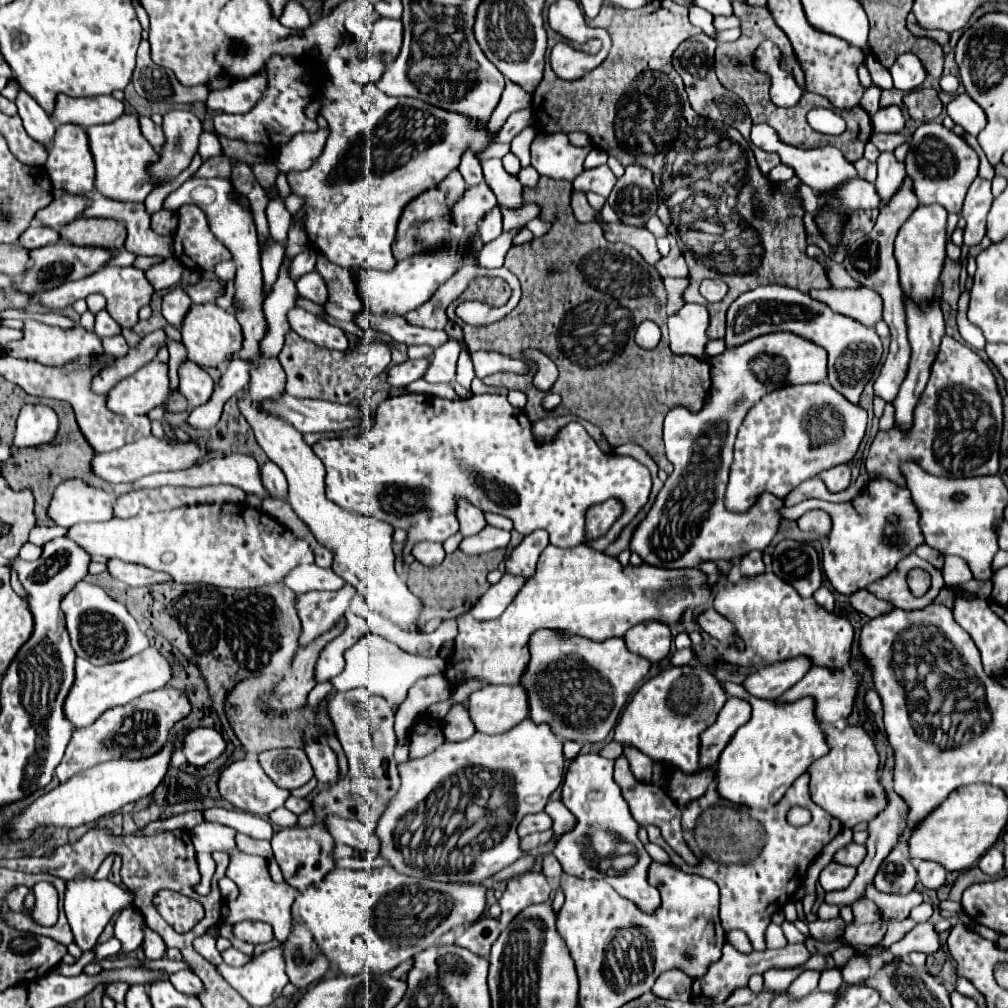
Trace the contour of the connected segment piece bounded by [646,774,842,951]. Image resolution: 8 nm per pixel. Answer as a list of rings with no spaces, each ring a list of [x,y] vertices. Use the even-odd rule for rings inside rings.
[[[802,774],[800,778],[796,778],[796,782],[788,788],[788,792],[784,794],[782,802],[768,808],[768,810],[758,810],[758,812],[750,812],[750,816],[754,820],[758,820],[764,826],[764,834],[766,834],[766,844],[762,846],[760,854],[756,854],[756,858],[750,858],[748,862],[740,862],[740,864],[720,864],[720,862],[702,862],[700,866],[688,866],[660,836],[660,828],[658,826],[646,826],[648,830],[648,838],[650,842],[658,844],[660,848],[664,848],[672,860],[674,866],[678,866],[680,870],[688,872],[688,874],[698,874],[704,878],[714,880],[720,886],[720,920],[724,930],[744,930],[752,942],[752,946],[756,951],[762,951],[766,948],[764,944],[764,930],[772,920],[772,914],[782,910],[784,904],[790,900],[790,896],[800,888],[802,878],[800,878],[800,868],[808,868],[812,864],[812,860],[822,852],[822,848],[834,840],[834,836],[840,834],[842,824],[832,818],[828,812],[824,812],[820,806],[816,806],[810,800],[808,794],[808,774]],[[790,806],[804,806],[812,812],[812,822],[806,826],[790,826],[786,822],[786,812]]]

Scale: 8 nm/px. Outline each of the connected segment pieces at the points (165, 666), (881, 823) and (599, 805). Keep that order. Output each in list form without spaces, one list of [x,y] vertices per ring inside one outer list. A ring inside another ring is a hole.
[[[148,648],[124,662],[112,662],[108,666],[92,666],[88,660],[76,658],[76,680],[64,700],[64,716],[74,724],[74,728],[86,728],[108,708],[122,706],[144,692],[162,688],[170,676],[170,664],[156,648]]]
[[[888,746],[886,764],[880,774],[880,784],[884,786],[884,794],[888,794],[888,808],[884,808],[876,818],[872,818],[872,822],[868,822],[868,840],[866,840],[868,852],[866,852],[864,862],[860,862],[860,866],[858,866],[856,878],[852,880],[852,884],[848,888],[838,890],[838,892],[828,892],[826,894],[828,904],[850,906],[852,902],[856,902],[856,898],[864,898],[864,890],[872,884],[872,878],[876,876],[876,870],[880,868],[880,862],[884,862],[884,858],[892,852],[892,848],[900,844],[900,830],[904,830],[904,802],[900,802],[900,798],[896,798],[896,790],[892,790],[892,748],[890,746]]]
[[[592,752],[578,754],[574,760],[570,760],[564,776],[564,784],[562,784],[562,802],[576,816],[576,826],[574,830],[558,838],[552,854],[562,864],[564,874],[576,876],[576,878],[602,878],[620,896],[632,900],[642,910],[656,912],[660,906],[660,894],[654,886],[646,882],[646,872],[652,858],[646,852],[644,844],[638,840],[640,826],[634,822],[628,810],[628,804],[624,802],[620,788],[612,778],[612,768],[614,768],[614,760],[608,760]],[[620,842],[632,844],[634,858],[630,858],[632,864],[628,866],[620,864],[622,858],[618,858],[618,852],[616,852]]]

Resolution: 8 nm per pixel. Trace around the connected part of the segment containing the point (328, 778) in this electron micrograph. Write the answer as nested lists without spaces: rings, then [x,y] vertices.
[[[308,742],[308,746],[304,746],[304,752],[314,768],[314,772],[318,774],[318,782],[334,782],[338,778],[338,758],[336,752],[322,742]]]

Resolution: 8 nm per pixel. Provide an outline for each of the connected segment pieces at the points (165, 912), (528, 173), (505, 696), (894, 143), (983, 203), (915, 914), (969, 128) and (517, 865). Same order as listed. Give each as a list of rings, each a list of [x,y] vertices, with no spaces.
[[[160,890],[152,902],[154,902],[156,910],[160,912],[160,916],[176,932],[188,932],[204,916],[204,908],[196,900],[186,898],[172,890]]]
[[[532,166],[520,168],[520,172],[518,172],[518,180],[522,182],[522,186],[534,186],[538,182],[538,178],[540,178],[540,174]]]
[[[484,686],[470,694],[466,708],[476,732],[502,734],[528,718],[528,698],[522,686]]]
[[[874,133],[872,136],[872,142],[880,152],[894,151],[908,140],[908,137],[901,133]]]
[[[976,178],[966,194],[964,208],[962,208],[962,218],[966,220],[964,228],[964,244],[966,246],[978,246],[980,240],[986,234],[986,214],[992,204],[992,192],[990,192],[990,182],[984,178]]]
[[[923,902],[922,904],[914,907],[910,912],[910,918],[916,923],[926,922],[933,914],[932,905]]]
[[[960,94],[948,104],[948,116],[972,136],[978,136],[978,132],[986,126],[984,110],[980,110],[980,106],[968,98],[968,94]]]
[[[524,856],[524,858],[516,860],[512,866],[504,868],[500,874],[496,874],[496,876],[492,876],[492,878],[494,878],[494,880],[502,880],[502,878],[512,878],[512,876],[524,874],[524,872],[532,870],[532,866],[536,864],[536,860],[538,860],[538,856]]]

